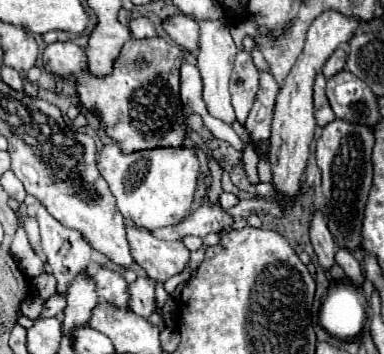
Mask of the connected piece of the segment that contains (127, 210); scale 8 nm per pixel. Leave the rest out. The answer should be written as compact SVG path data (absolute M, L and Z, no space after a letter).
M113 141L101 149L97 165L117 199L119 211L137 227L153 231L159 227L177 225L191 211L193 193L199 177L199 159L193 147L163 147L123 153L119 149L119 143Z

